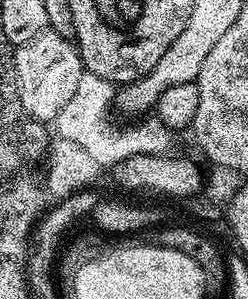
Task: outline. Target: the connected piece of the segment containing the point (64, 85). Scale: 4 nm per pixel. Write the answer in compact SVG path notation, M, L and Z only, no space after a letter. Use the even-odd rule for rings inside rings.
M45 32L38 40L16 51L16 87L20 90L22 108L30 117L45 124L55 123L62 108L66 108L78 89L78 80L85 74L80 51L69 39Z

